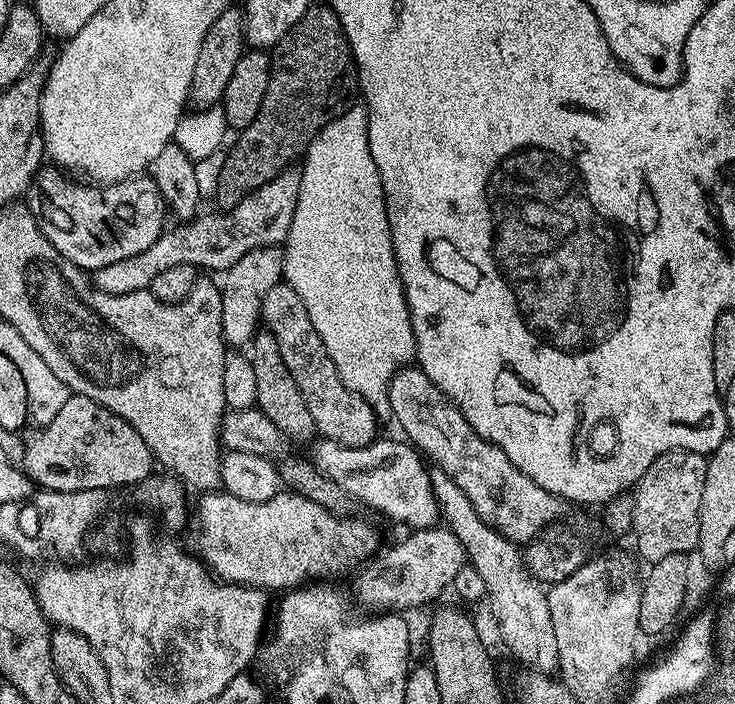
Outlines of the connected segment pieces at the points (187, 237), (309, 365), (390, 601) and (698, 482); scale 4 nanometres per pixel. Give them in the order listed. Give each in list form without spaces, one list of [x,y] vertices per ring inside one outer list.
[[[292,166],[285,168],[273,180],[266,182],[266,186],[242,198],[242,202],[229,212],[211,210],[205,216],[200,214],[187,222],[177,223],[177,228],[165,227],[154,246],[142,250],[142,254],[95,269],[90,276],[92,283],[98,290],[106,290],[106,294],[147,292],[162,270],[189,264],[198,270],[213,268],[217,274],[223,274],[238,262],[238,258],[242,258],[242,254],[250,254],[250,250],[283,245],[288,238],[290,222],[294,222],[294,206],[298,206],[300,172],[294,169]]]
[[[286,282],[276,284],[274,290],[262,298],[260,318],[267,332],[278,338],[282,358],[298,390],[302,390],[302,399],[310,409],[310,418],[314,418],[317,433],[325,440],[338,442],[343,448],[366,446],[377,439],[376,413],[361,396],[355,396],[352,389],[338,378],[338,370],[334,362],[330,362],[330,354],[326,354],[322,338],[318,338],[318,330],[314,330],[310,314],[306,314],[306,306],[302,306],[302,298],[298,298],[298,290]]]
[[[446,526],[417,528],[407,534],[405,540],[393,548],[385,547],[359,569],[356,592],[362,603],[372,607],[369,609],[404,610],[400,608],[420,608],[431,600],[439,601],[439,596],[451,589],[454,574],[466,563],[464,543]]]
[[[677,448],[653,462],[634,485],[631,535],[636,535],[634,552],[645,565],[662,562],[669,554],[695,553],[700,547],[702,486],[706,486],[708,461],[701,453]]]

